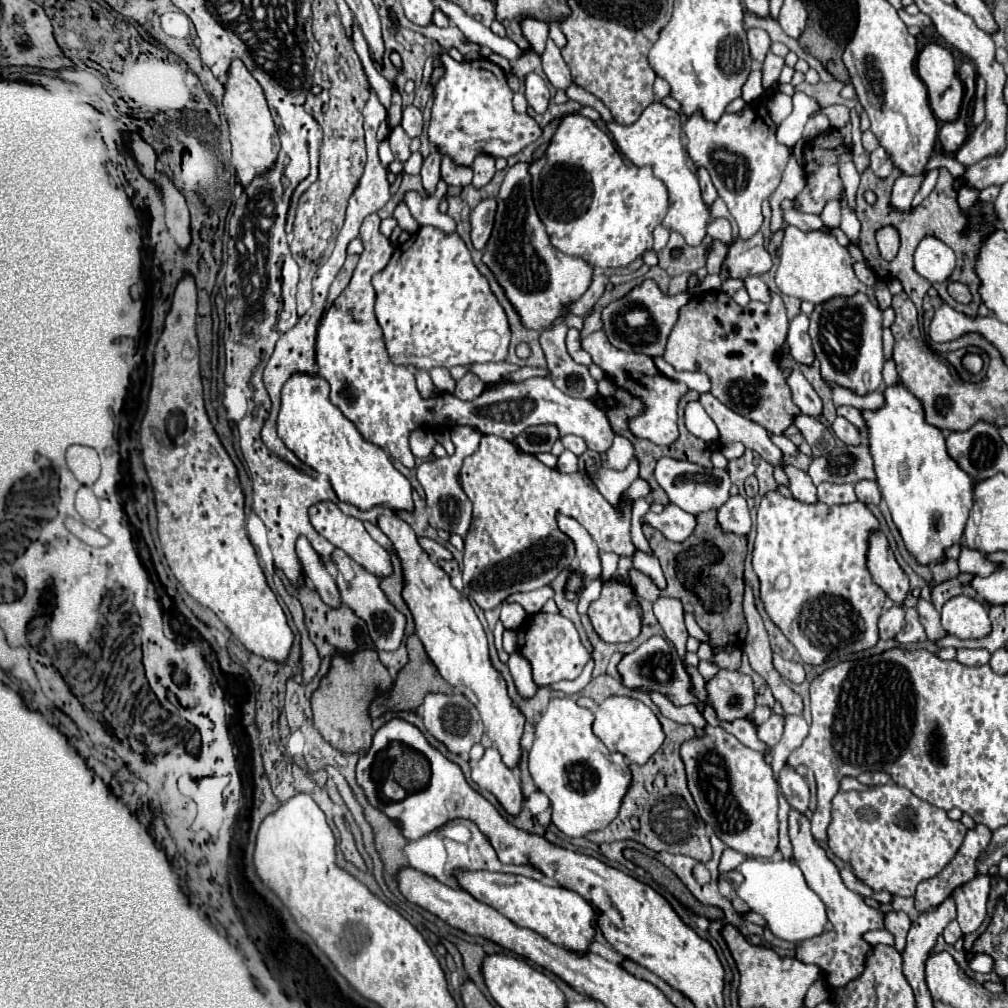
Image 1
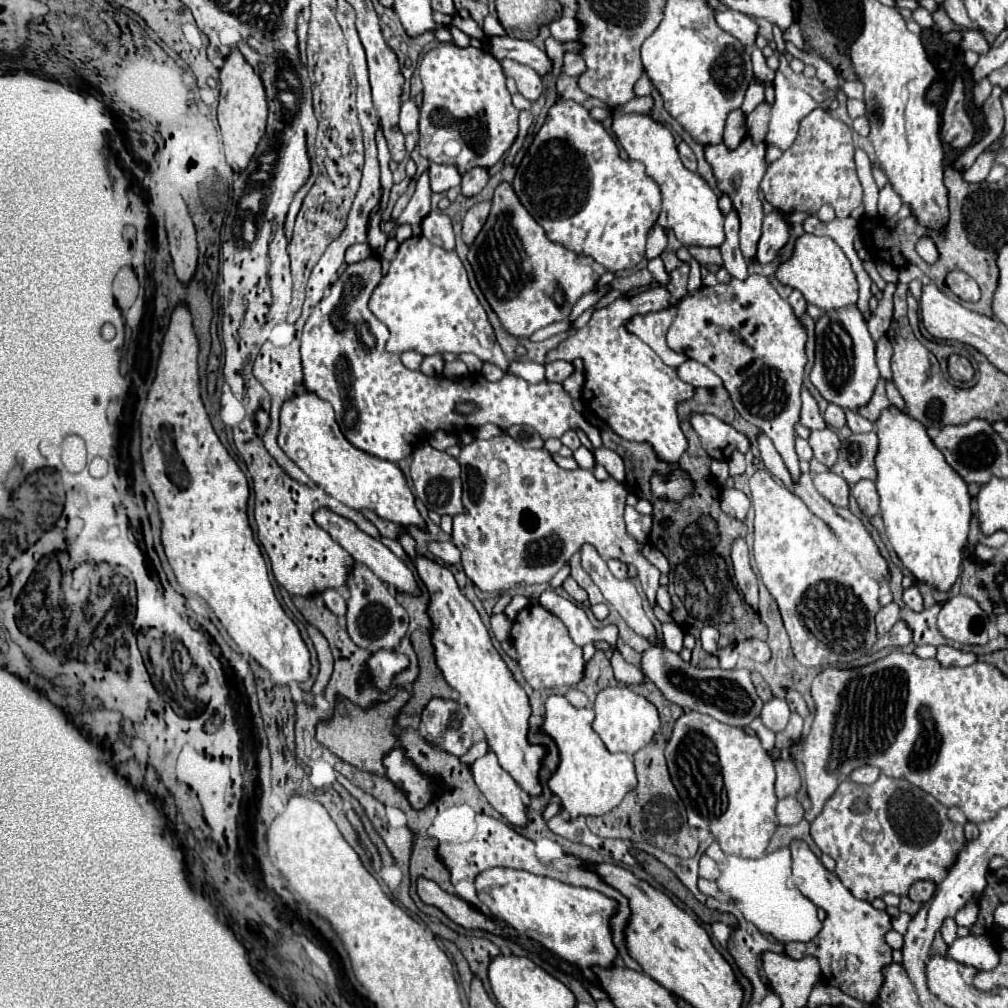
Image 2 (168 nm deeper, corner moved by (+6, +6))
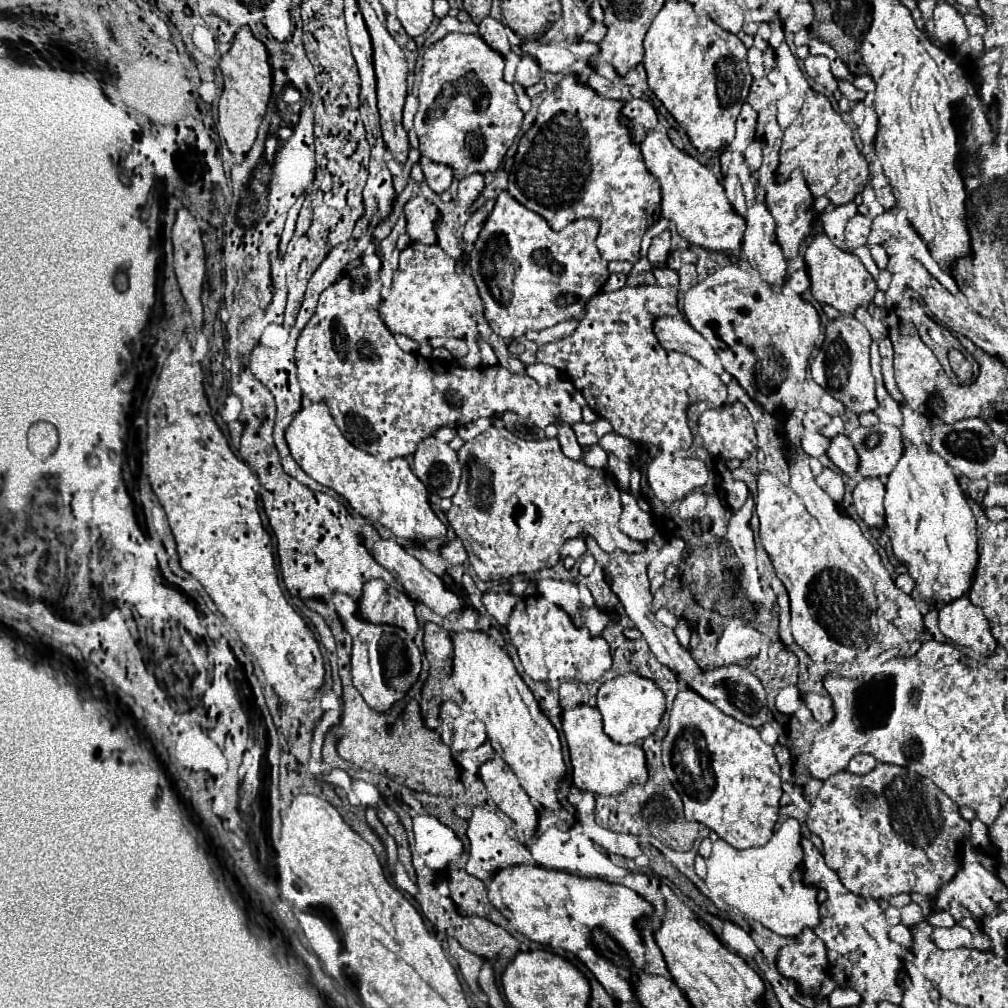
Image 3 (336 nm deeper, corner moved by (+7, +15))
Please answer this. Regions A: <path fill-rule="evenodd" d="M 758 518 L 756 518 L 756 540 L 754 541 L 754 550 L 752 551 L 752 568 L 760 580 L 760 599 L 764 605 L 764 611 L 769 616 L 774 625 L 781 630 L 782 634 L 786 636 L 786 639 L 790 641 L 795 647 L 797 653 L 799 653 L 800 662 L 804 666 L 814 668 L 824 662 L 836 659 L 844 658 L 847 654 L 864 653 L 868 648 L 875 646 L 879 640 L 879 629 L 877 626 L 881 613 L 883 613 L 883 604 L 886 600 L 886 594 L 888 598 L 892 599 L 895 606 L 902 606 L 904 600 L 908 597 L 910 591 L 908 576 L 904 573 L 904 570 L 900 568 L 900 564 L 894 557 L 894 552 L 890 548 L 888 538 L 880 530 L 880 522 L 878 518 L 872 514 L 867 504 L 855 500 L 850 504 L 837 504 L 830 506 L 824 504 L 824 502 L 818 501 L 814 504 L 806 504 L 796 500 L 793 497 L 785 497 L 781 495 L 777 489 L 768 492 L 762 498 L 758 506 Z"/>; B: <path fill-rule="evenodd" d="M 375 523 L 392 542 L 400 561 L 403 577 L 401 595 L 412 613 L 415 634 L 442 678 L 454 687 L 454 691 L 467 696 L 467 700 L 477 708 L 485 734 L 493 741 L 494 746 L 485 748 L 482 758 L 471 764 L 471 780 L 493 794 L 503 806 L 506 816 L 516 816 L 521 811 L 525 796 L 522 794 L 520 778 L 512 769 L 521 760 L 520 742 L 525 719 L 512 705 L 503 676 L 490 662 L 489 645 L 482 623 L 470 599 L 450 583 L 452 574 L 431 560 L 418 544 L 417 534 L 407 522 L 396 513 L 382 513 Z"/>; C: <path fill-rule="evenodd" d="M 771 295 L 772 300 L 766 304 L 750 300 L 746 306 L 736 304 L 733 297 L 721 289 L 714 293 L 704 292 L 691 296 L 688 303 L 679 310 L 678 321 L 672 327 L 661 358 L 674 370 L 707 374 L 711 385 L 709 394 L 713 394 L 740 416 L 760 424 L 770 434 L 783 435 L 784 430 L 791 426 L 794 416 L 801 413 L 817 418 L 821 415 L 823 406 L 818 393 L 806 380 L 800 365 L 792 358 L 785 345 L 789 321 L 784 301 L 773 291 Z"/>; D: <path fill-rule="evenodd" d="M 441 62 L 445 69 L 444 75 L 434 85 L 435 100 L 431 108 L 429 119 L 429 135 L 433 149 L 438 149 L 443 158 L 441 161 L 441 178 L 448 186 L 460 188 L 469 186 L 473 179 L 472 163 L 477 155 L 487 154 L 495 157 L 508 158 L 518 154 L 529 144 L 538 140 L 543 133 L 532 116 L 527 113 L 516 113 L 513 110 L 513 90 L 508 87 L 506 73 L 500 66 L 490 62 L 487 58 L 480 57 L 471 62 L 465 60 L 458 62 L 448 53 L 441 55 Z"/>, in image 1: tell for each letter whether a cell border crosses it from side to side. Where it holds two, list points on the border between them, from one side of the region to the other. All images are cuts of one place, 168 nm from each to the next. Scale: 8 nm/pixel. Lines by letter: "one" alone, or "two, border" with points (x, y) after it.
A: two, border (878, 531), (874, 531), (867, 539), (866, 566), (871, 578), (886, 593)
B: two, border (494, 745), (501, 756), (501, 760), (511, 769)
C: two, border (785, 346), (776, 353), (776, 361), (788, 371), (785, 383), (793, 403), (800, 412)
D: two, border (443, 155), (447, 154), (453, 162), (461, 166), (471, 167)

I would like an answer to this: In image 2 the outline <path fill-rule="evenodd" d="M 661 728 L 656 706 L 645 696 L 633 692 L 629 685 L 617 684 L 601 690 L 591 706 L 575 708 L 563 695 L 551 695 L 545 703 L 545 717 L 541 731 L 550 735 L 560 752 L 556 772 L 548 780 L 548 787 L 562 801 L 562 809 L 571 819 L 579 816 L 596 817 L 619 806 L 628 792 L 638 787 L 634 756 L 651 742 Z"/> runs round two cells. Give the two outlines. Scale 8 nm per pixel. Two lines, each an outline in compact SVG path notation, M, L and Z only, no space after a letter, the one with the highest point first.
M617 684L601 690L591 702L595 710L592 729L600 736L609 752L635 756L651 742L661 728L660 715L656 706L645 696L633 692L629 685Z
M551 695L545 703L541 731L550 735L560 752L556 772L548 787L562 801L562 809L571 819L579 816L596 817L619 806L628 792L638 787L634 756L609 752L600 736L592 729L595 710L592 705L575 708L563 695Z

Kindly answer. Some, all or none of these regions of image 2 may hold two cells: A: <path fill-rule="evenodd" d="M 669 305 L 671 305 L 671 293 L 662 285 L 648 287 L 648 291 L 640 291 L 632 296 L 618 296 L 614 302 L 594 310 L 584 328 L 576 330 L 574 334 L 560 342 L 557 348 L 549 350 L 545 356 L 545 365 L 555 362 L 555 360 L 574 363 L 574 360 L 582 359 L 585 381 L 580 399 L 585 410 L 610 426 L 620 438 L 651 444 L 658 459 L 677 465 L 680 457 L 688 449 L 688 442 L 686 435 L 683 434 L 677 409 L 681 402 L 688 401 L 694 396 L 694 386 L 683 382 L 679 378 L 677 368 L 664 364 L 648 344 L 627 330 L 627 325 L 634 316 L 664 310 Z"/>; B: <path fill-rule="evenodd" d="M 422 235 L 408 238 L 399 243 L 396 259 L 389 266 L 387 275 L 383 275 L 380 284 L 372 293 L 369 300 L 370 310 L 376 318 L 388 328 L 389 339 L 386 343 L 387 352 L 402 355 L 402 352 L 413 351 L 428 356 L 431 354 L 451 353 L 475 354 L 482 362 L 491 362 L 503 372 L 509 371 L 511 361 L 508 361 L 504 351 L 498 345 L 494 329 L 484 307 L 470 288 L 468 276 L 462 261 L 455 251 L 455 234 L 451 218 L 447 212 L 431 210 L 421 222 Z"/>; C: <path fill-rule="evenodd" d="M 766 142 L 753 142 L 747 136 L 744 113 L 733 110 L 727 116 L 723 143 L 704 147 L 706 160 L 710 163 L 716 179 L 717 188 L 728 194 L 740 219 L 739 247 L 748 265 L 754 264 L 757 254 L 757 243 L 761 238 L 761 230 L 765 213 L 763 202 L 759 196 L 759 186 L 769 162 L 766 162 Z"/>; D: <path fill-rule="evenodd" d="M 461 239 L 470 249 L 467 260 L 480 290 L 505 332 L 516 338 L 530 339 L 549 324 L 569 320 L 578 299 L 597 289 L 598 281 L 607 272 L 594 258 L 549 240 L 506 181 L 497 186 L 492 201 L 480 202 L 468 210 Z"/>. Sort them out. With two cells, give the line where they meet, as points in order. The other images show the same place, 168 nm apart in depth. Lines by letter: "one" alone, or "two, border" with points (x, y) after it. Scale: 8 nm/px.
A: one
B: two, border (422, 235), (435, 245), (448, 250), (454, 250)
C: two, border (746, 136), (734, 149), (729, 149), (723, 142)
D: two, border (491, 201), (489, 214), (470, 246)

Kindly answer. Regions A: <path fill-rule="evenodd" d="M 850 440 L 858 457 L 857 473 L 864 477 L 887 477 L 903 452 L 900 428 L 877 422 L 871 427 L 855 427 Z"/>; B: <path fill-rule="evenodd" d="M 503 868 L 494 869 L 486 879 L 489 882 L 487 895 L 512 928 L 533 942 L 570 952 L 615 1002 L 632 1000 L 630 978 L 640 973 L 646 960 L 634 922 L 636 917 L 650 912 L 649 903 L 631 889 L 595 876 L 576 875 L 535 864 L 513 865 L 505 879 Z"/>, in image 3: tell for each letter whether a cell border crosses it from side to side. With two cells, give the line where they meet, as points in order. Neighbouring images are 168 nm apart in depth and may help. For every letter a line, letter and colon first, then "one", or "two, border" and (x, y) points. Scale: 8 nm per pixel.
A: one
B: one

